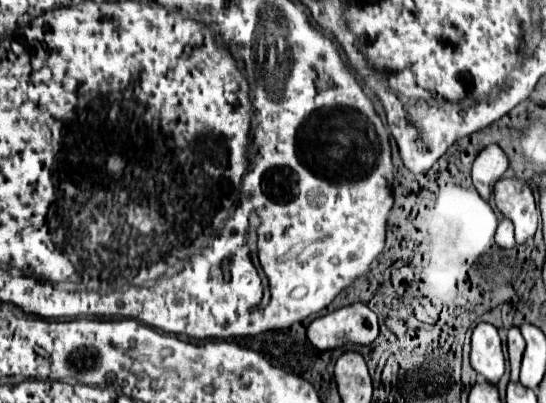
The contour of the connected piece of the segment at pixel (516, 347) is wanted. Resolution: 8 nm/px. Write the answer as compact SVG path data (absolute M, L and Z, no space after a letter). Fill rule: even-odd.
M510 328L508 330L508 358L510 358L510 380L512 382L518 382L522 354L524 354L524 338L520 334L520 328Z

